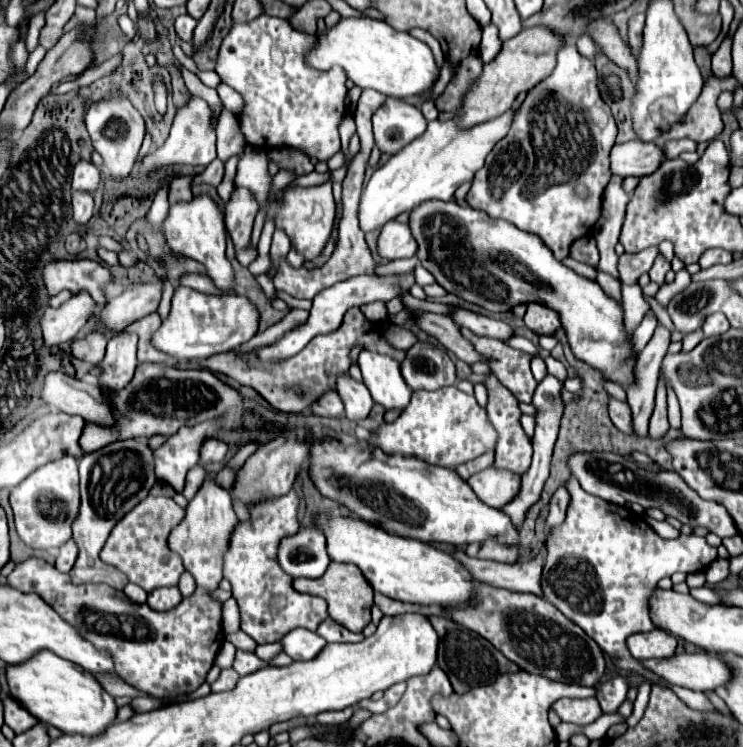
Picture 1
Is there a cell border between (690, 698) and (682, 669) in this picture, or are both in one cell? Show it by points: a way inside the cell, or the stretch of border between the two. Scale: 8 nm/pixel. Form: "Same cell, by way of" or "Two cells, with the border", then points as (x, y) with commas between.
Two cells, with the border (670, 685), (677, 685), (689, 690), (704, 692)

